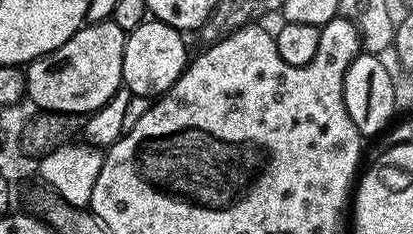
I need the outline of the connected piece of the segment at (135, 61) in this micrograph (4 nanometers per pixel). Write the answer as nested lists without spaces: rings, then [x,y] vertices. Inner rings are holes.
[[[146,20],[138,29],[129,33],[123,43],[125,54],[122,79],[127,91],[130,90],[142,98],[158,96],[166,91],[157,103],[153,103],[148,108],[148,111],[154,114],[154,118],[158,118],[158,114],[166,114],[166,110],[174,110],[174,102],[186,102],[186,98],[178,98],[178,88],[175,84],[171,85],[174,79],[177,79],[175,82],[180,86],[182,86],[181,82],[186,82],[187,62],[190,55],[188,56],[182,37],[184,37],[183,33],[170,25],[157,20]]]

